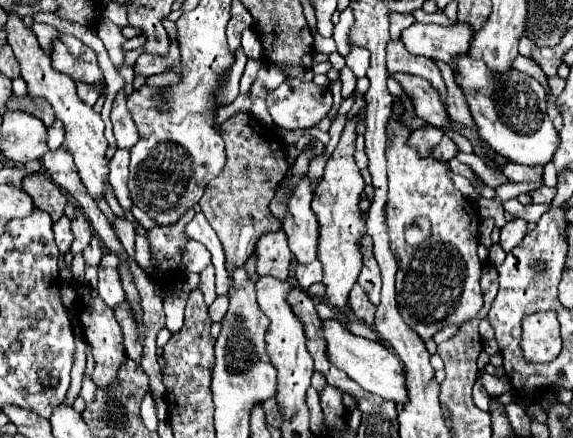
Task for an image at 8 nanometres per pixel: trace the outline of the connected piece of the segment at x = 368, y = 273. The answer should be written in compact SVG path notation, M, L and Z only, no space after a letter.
M363 236L361 240L361 252L363 252L363 270L359 274L359 284L365 288L369 300L379 306L379 292L381 292L381 272L373 258L373 244L369 236Z

